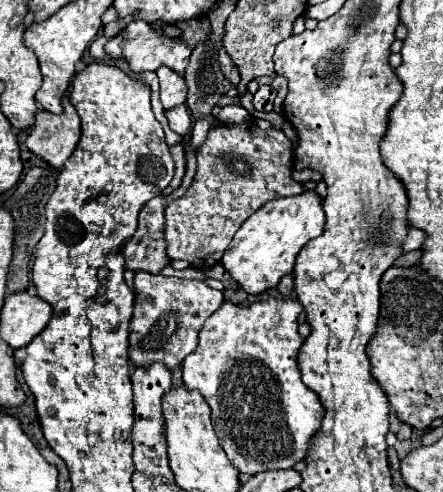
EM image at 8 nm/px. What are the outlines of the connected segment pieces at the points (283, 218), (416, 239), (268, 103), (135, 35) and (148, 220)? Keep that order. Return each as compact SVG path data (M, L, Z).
M315 190L271 200L241 224L227 252L223 254L221 264L243 290L249 294L261 294L275 288L285 274L293 272L297 254L307 242L323 234L323 224L325 212L321 208L321 196Z
M411 228L409 236L407 236L405 244L403 244L403 250L409 252L409 250L415 250L415 248L421 248L425 240L427 240L427 234L425 234L423 230L419 230L419 228Z
M259 86L259 90L253 96L253 108L259 112L271 112L273 100L275 100L275 92L271 90L271 86Z
M133 20L125 30L121 30L115 38L111 38L105 46L105 50L113 56L113 58L119 58L119 56L125 56L131 70L133 72L147 72L147 70L157 70L161 66L169 66L173 68L177 74L185 76L185 68L189 64L189 56L191 56L191 48L183 42L177 42L173 38L165 38L161 34L161 30L155 30L151 28L147 22L143 20Z
M155 196L147 202L139 212L139 226L135 236L123 246L123 256L127 260L127 268L131 270L145 270L159 274L165 264L171 260L165 254L165 240L163 240L163 210L165 198Z

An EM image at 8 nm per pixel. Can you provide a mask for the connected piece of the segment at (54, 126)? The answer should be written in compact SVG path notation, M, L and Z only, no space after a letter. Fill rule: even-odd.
M65 94L61 114L51 114L47 110L37 112L35 126L29 130L25 144L45 162L61 168L81 138L79 124L77 110L71 106L69 94Z

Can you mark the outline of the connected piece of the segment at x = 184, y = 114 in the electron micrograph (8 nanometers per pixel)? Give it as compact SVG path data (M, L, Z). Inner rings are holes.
M179 106L179 108L173 108L171 112L165 112L165 116L169 120L171 130L177 132L181 138L185 138L191 132L193 120L191 120L191 116L189 116L189 112L187 112L185 106Z

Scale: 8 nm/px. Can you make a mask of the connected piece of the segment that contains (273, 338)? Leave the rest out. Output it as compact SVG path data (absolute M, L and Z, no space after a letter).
M271 296L267 300L253 302L249 306L237 306L231 300L225 300L221 304L221 308L205 322L203 330L199 332L197 350L191 356L187 356L187 360L183 360L183 384L185 384L185 388L201 392L201 396L205 398L205 402L211 408L211 420L213 420L215 432L219 436L219 442L221 442L223 450L227 452L227 458L243 474L251 474L253 476L253 474L259 474L259 472L265 472L265 470L293 468L295 462L299 462L299 460L303 460L307 456L307 452L309 452L309 448L313 444L313 438L315 438L315 434L319 432L319 428L323 424L323 404L321 404L319 396L301 382L301 372L299 372L299 366L295 362L295 354L299 352L299 348L303 344L303 336L299 334L299 322L297 322L297 316L301 314L301 310L303 310L303 306L301 306L299 298L273 298Z

